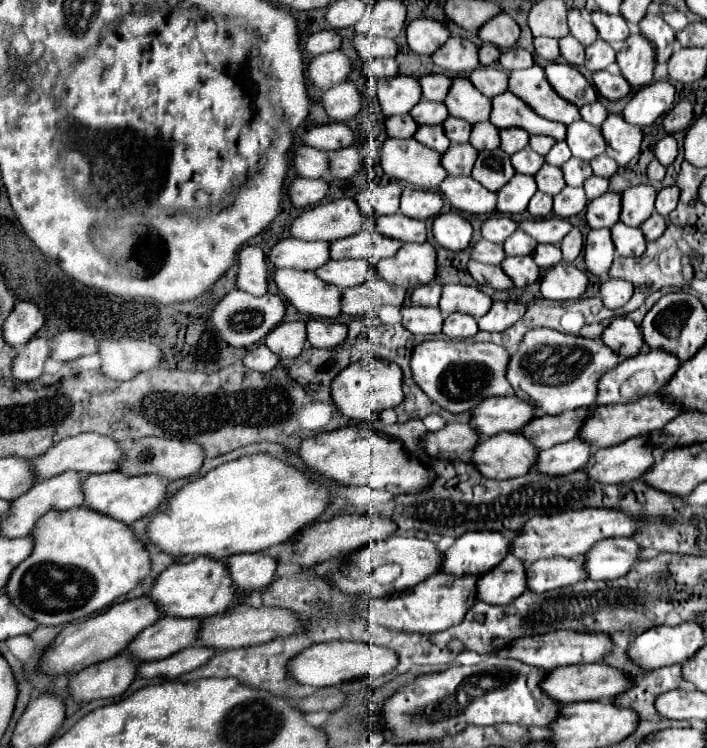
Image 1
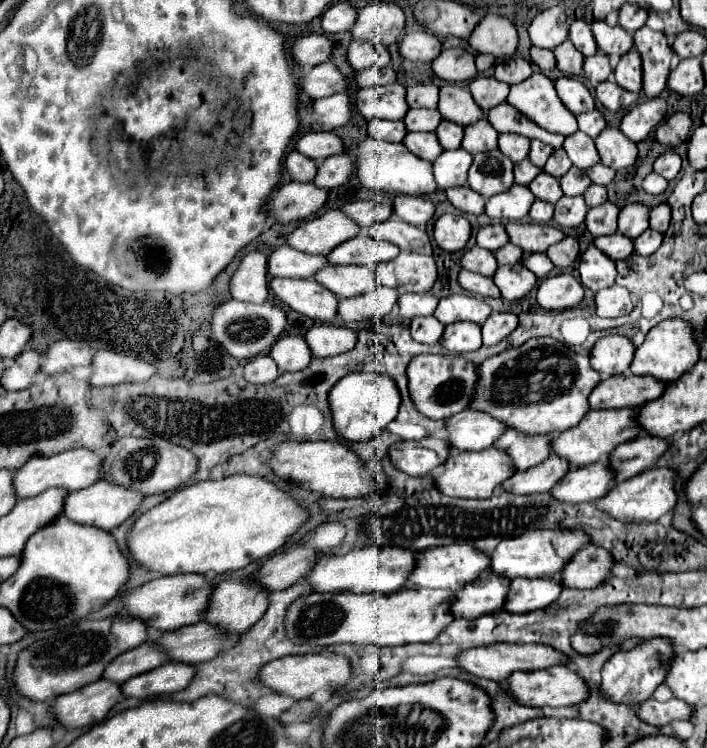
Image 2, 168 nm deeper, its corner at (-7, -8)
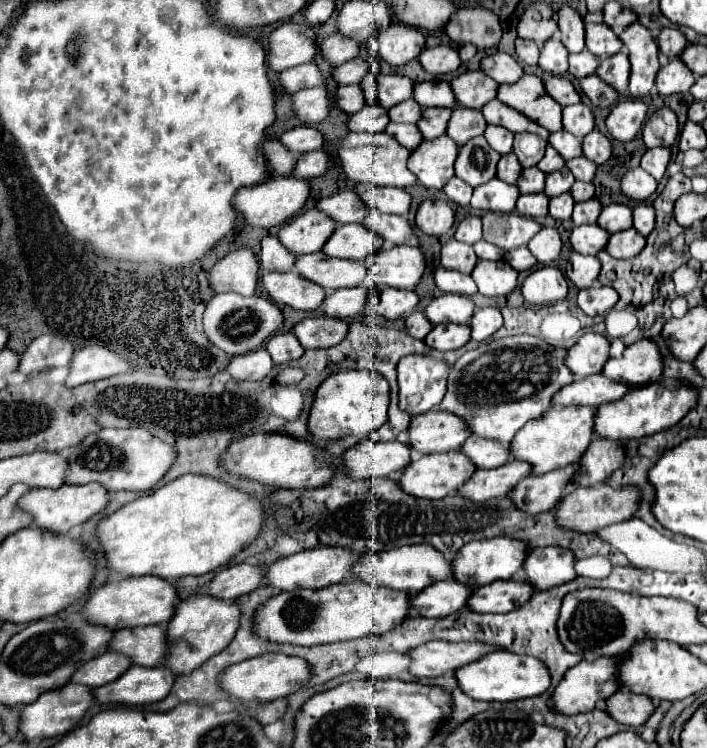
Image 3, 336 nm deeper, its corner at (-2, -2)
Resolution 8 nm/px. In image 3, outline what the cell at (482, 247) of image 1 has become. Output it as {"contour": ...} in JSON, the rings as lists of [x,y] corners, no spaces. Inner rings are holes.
{"contour":[[[454,238],[446,240],[440,250],[440,264],[446,270],[458,270],[462,274],[470,274],[474,270],[474,264],[478,262],[474,250],[470,244],[462,244]]]}

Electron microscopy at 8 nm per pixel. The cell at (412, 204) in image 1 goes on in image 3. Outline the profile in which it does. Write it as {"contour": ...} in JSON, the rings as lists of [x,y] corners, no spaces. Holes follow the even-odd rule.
{"contour":[[[356,184],[354,192],[364,200],[368,208],[382,210],[384,214],[406,216],[410,210],[410,194],[402,188],[382,188],[370,184]]]}

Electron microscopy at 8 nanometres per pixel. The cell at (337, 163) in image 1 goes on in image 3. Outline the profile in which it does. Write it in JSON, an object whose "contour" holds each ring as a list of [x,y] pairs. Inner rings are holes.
{"contour":[[[322,150],[306,152],[306,154],[298,156],[296,166],[294,166],[294,176],[308,180],[308,178],[322,176],[326,172],[326,168],[328,168],[328,156]]]}

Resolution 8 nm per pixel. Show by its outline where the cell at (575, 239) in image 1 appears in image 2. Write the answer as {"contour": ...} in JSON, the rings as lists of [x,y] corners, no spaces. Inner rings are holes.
{"contour":[[[567,236],[565,240],[561,240],[559,244],[553,244],[547,250],[547,256],[551,258],[551,262],[557,268],[569,268],[577,258],[579,258],[579,244],[575,238]]]}

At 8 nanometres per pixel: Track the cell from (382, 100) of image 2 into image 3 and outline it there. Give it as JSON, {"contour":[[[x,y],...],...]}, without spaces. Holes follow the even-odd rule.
{"contour":[[[338,86],[336,88],[336,106],[348,116],[362,110],[364,104],[366,100],[364,100],[362,86]]]}

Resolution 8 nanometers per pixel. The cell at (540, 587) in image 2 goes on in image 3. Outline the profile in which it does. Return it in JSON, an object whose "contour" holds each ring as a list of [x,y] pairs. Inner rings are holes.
{"contour":[[[496,580],[474,588],[466,608],[476,614],[506,614],[520,608],[532,594],[524,580]]]}

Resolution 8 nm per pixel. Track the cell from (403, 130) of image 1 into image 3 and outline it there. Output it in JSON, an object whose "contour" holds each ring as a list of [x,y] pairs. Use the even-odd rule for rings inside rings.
{"contour":[[[374,104],[374,106],[364,106],[358,114],[350,116],[348,120],[348,130],[350,132],[382,132],[388,126],[390,118],[388,112]]]}

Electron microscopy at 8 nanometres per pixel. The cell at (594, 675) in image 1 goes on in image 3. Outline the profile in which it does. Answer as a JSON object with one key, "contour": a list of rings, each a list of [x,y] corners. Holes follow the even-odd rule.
{"contour":[[[496,650],[486,654],[480,660],[474,660],[458,670],[454,670],[454,678],[458,682],[458,688],[474,698],[474,700],[484,700],[484,702],[514,702],[520,698],[530,698],[538,696],[548,690],[550,686],[550,674],[546,666],[532,658],[532,656],[520,656],[514,652],[504,652]]]}

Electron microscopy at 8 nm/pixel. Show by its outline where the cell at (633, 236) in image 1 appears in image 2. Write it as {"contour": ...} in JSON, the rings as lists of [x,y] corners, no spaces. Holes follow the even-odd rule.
{"contour":[[[615,232],[611,236],[595,238],[593,244],[613,260],[627,260],[635,250],[633,248],[633,240],[627,240],[627,236],[623,236],[621,232]]]}

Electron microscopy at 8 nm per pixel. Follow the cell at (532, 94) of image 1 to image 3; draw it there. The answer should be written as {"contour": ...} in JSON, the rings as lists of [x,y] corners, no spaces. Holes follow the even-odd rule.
{"contour":[[[524,74],[514,84],[498,86],[496,98],[506,106],[518,110],[526,118],[534,120],[536,124],[542,124],[542,128],[546,128],[548,132],[562,130],[562,108],[558,106],[558,102],[550,100],[538,76]]]}

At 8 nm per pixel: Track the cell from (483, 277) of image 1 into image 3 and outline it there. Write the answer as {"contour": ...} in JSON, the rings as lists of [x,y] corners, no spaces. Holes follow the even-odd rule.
{"contour":[[[438,268],[436,274],[434,274],[434,284],[444,294],[464,294],[464,296],[476,294],[474,280],[468,274],[462,274],[462,272],[456,272],[456,270]]]}

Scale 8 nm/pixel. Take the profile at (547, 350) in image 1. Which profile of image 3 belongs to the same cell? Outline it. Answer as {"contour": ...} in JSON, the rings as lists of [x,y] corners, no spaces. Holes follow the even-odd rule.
{"contour":[[[510,336],[486,340],[476,350],[466,352],[448,372],[448,392],[440,410],[460,416],[472,436],[508,444],[516,432],[532,418],[540,418],[552,396],[574,380],[564,366],[564,350],[558,350],[536,336]]]}

